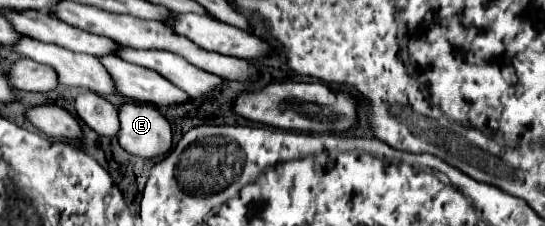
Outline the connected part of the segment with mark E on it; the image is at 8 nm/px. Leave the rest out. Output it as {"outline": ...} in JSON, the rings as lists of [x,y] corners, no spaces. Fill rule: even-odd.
{"outline":[[[123,103],[119,109],[119,145],[143,159],[165,155],[171,149],[169,121],[153,105]]]}

